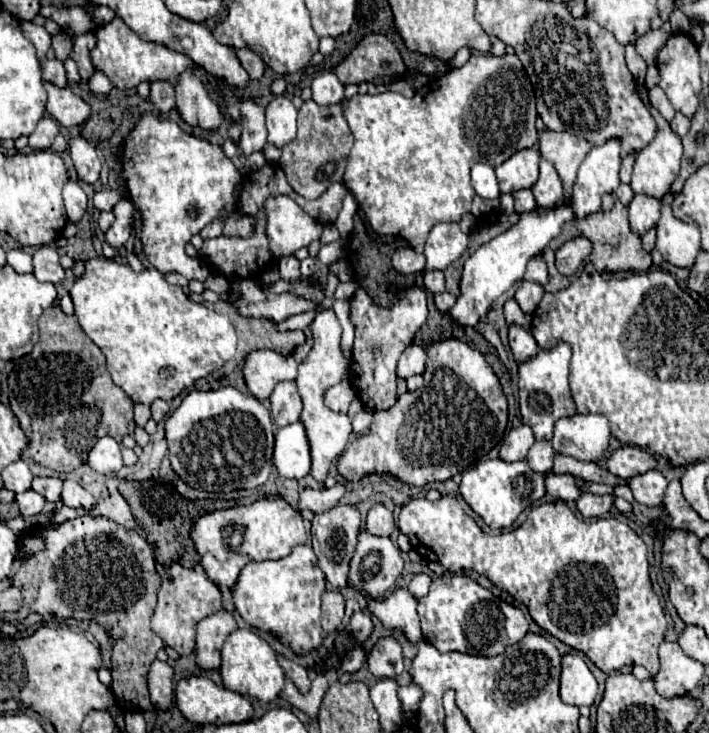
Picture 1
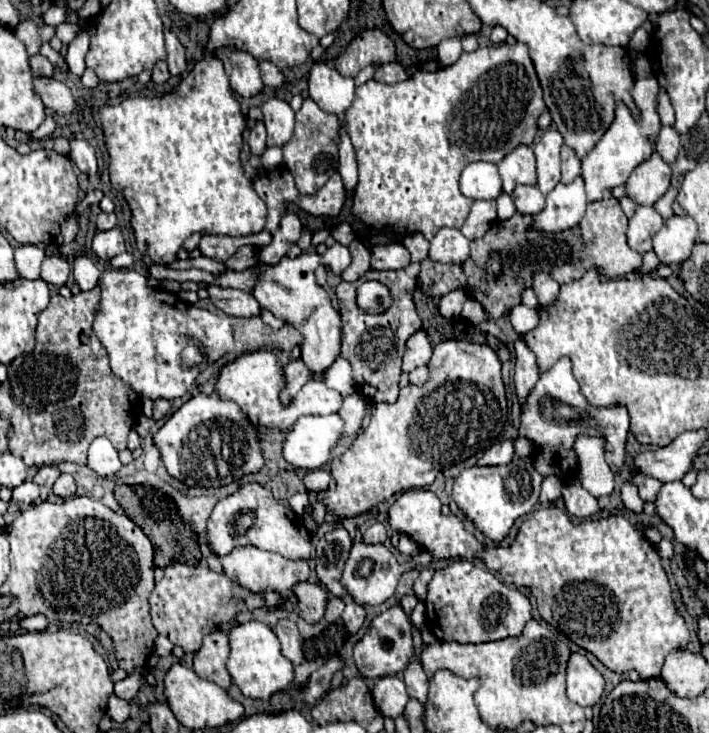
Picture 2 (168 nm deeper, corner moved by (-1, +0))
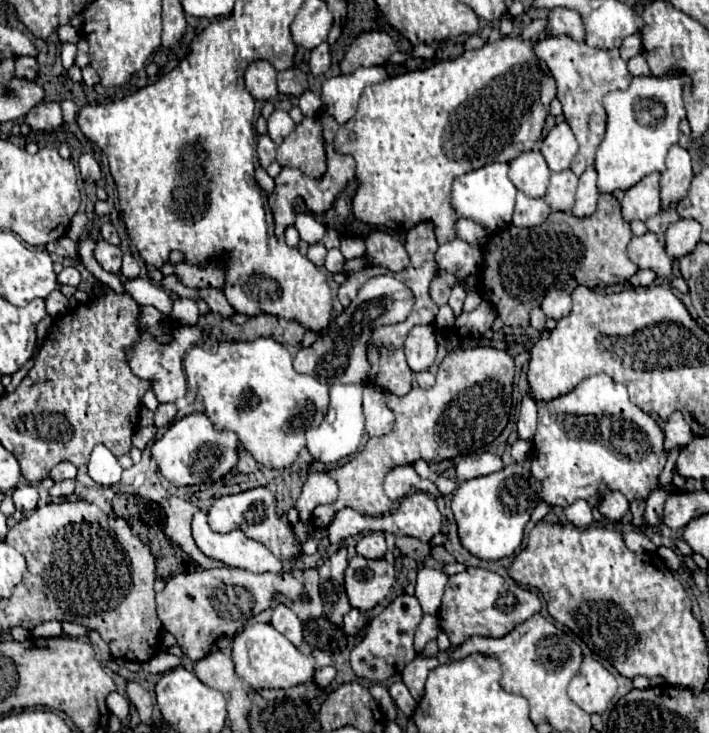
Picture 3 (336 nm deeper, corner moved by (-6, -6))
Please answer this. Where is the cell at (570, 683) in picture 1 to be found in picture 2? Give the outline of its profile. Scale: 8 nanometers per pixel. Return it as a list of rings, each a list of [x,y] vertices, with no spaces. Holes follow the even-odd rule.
[[[571,654],[567,666],[567,698],[579,706],[595,706],[605,690],[603,676],[583,654]]]

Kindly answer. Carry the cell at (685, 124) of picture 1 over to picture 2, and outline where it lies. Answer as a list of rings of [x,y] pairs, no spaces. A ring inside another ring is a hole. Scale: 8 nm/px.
[[[663,126],[659,132],[659,140],[657,140],[657,152],[667,160],[667,162],[675,162],[679,150],[679,134],[673,126]]]

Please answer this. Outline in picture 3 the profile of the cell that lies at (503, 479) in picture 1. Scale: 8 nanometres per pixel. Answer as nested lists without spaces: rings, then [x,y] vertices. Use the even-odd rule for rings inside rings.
[[[510,464],[494,474],[462,482],[452,496],[452,512],[462,548],[482,560],[500,560],[514,554],[522,544],[524,526],[532,510],[540,502],[540,490],[540,480],[520,464]]]

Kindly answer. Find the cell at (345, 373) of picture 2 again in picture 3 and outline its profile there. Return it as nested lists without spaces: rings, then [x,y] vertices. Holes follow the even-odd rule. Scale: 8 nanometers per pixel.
[[[334,384],[330,388],[330,394],[334,394],[334,400],[328,406],[328,412],[318,428],[308,430],[308,450],[314,456],[314,460],[322,464],[334,464],[342,458],[348,458],[356,454],[360,446],[360,438],[364,434],[364,414],[362,414],[362,388],[352,384]]]

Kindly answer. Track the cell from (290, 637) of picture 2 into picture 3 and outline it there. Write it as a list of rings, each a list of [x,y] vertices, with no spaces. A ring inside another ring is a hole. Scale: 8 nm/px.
[[[278,604],[274,608],[272,614],[272,622],[270,622],[278,632],[282,632],[292,644],[300,646],[302,644],[302,622],[298,620],[298,616],[284,604]]]

